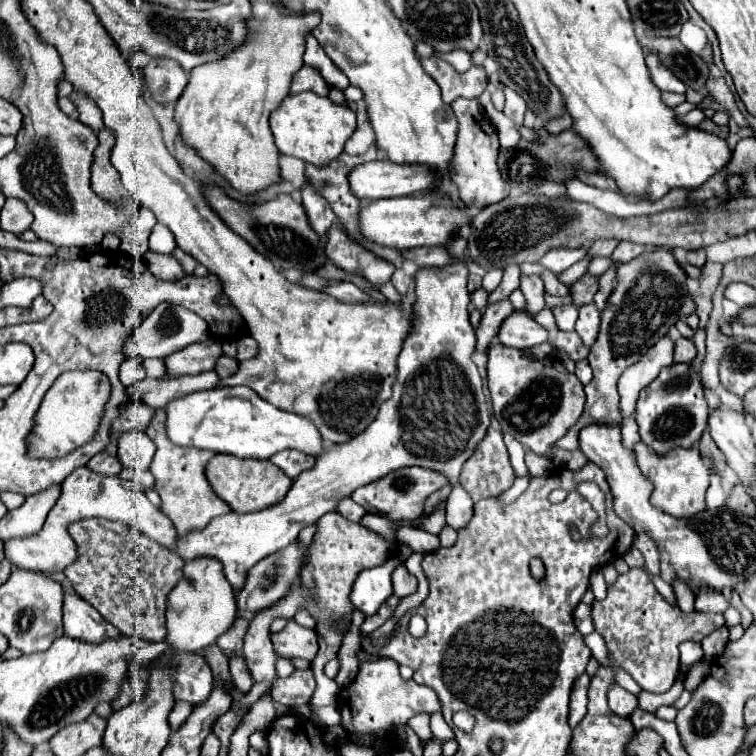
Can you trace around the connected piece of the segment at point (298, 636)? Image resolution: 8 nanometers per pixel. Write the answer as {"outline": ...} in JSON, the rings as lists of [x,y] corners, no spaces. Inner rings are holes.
{"outline":[[[293,618],[287,620],[285,628],[277,634],[271,634],[271,642],[277,654],[281,656],[299,656],[313,658],[311,654],[317,650],[317,632],[305,626],[299,626]],[[307,650],[311,650],[307,654]]]}

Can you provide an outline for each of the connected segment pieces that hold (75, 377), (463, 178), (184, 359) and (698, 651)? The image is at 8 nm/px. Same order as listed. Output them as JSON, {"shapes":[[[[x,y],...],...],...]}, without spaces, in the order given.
{"shapes":[[[[67,372],[63,374],[57,384],[47,392],[47,398],[43,400],[43,406],[39,408],[39,414],[35,418],[35,430],[29,438],[29,454],[37,458],[57,458],[63,456],[77,446],[85,444],[95,434],[95,420],[101,420],[103,406],[109,398],[109,382],[105,374],[99,372]]],[[[459,98],[459,102],[451,104],[457,122],[459,122],[459,134],[453,150],[453,160],[451,164],[451,180],[459,188],[459,198],[463,204],[483,210],[485,206],[497,204],[509,196],[509,184],[501,178],[499,166],[497,166],[497,156],[499,156],[499,140],[495,126],[491,120],[483,114],[481,106],[477,100],[465,100]]],[[[205,340],[183,350],[177,350],[165,358],[165,376],[177,378],[185,374],[201,374],[215,366],[215,360],[223,354],[221,344],[217,340]]],[[[683,642],[679,646],[681,650],[681,672],[685,674],[695,662],[699,662],[703,658],[703,648],[699,642]]]]}

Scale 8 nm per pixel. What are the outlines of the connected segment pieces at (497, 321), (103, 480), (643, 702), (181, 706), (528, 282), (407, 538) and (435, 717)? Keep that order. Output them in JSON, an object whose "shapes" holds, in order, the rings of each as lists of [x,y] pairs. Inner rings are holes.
{"shapes":[[[[507,298],[501,302],[487,304],[487,308],[481,316],[481,324],[477,328],[477,350],[489,348],[489,344],[497,338],[497,332],[499,332],[503,318],[507,318],[511,312],[513,312],[513,306]]],[[[87,466],[75,468],[65,480],[63,480],[63,492],[53,510],[49,512],[43,528],[37,534],[25,536],[25,538],[11,538],[5,542],[5,560],[11,562],[13,568],[21,570],[35,570],[35,572],[63,572],[71,562],[75,562],[75,542],[69,540],[67,528],[73,522],[85,520],[85,518],[105,518],[123,522],[125,526],[133,526],[141,530],[151,540],[159,542],[161,546],[167,546],[167,542],[175,542],[177,532],[171,526],[171,520],[161,514],[159,508],[155,508],[145,492],[143,484],[139,480],[123,480],[119,476],[103,476],[97,472],[91,472]]],[[[677,678],[675,680],[675,684],[673,684],[673,688],[669,690],[669,692],[665,692],[665,694],[651,694],[651,692],[641,692],[639,694],[639,708],[641,710],[647,710],[647,712],[655,712],[659,706],[665,706],[665,704],[673,704],[677,698],[679,698],[679,694],[683,692],[683,680],[681,678]]],[[[177,700],[173,712],[169,714],[169,724],[171,724],[171,728],[173,728],[173,730],[179,730],[181,724],[183,724],[183,722],[187,720],[187,716],[191,714],[191,710],[193,710],[193,706],[191,706],[189,702],[181,702],[181,700]]],[[[521,276],[521,292],[527,298],[527,310],[531,314],[535,314],[535,310],[545,308],[543,280],[539,276]]],[[[399,526],[399,530],[395,532],[395,538],[397,542],[405,542],[409,544],[413,552],[421,552],[421,554],[427,555],[431,550],[435,552],[440,547],[439,538],[437,535],[429,534],[425,530],[419,530],[419,528],[411,528],[411,526]]],[[[441,712],[431,714],[431,732],[437,740],[445,740],[445,738],[453,738],[453,732],[445,732],[443,728],[449,728],[449,724],[443,720]]]]}

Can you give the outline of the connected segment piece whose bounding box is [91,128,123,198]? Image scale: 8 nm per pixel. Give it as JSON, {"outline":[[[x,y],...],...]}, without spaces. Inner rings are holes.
{"outline":[[[103,128],[99,132],[99,146],[91,166],[91,186],[97,194],[103,194],[103,198],[115,198],[115,194],[123,194],[123,186],[119,186],[119,174],[115,174],[115,168],[109,162],[113,144],[115,138],[111,138],[111,132]]]}

